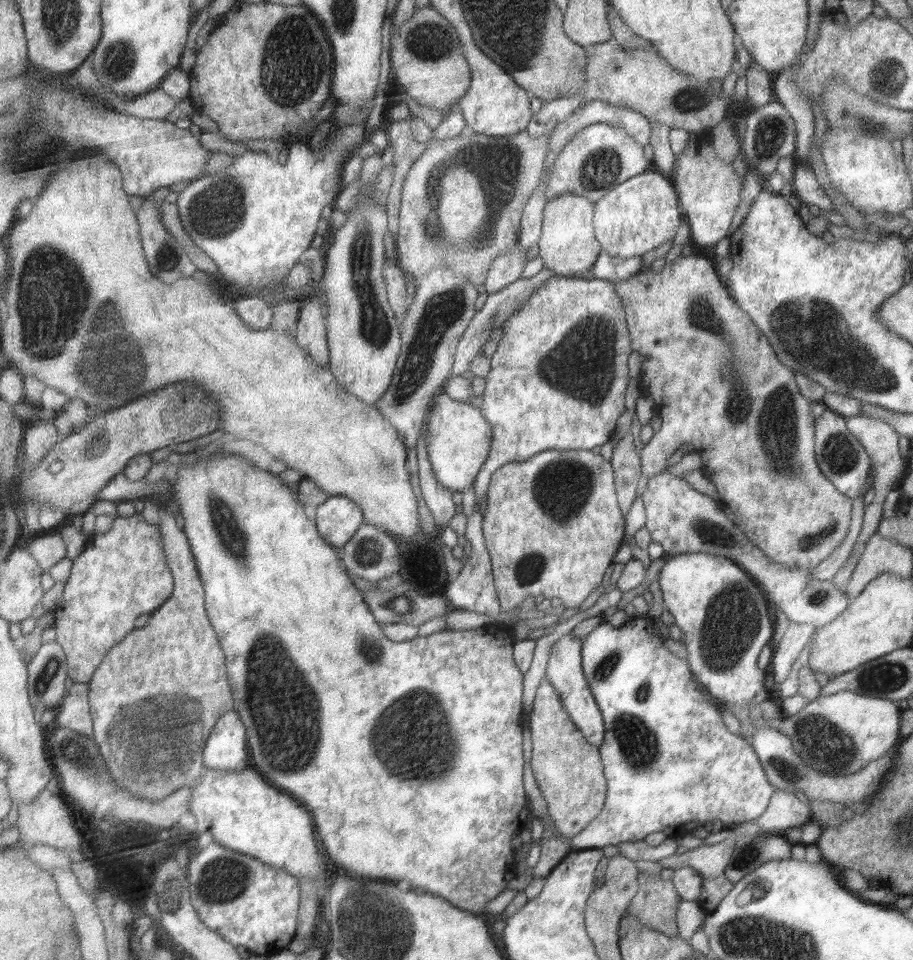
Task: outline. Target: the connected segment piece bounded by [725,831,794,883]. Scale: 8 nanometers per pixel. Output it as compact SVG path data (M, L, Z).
M758 831L754 834L740 835L736 839L730 862L725 868L725 875L733 883L756 870L758 866L770 860L788 860L792 858L794 843L786 839L781 833L766 834Z

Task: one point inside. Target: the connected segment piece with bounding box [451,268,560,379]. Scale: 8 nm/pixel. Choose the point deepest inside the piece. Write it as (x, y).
(499, 307)

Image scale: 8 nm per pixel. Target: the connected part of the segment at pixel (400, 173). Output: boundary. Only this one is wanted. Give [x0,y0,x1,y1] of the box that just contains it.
[387,118,428,237]

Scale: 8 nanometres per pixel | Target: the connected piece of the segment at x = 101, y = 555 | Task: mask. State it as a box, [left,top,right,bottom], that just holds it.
[55,513,178,684]

